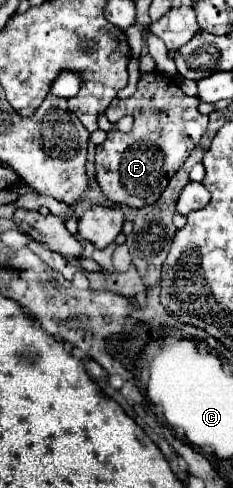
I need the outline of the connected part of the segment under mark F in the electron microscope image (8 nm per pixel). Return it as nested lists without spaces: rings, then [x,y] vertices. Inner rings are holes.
[[[160,72],[140,76],[136,92],[130,98],[116,98],[106,108],[106,118],[112,124],[116,124],[122,116],[132,116],[134,126],[130,132],[110,130],[104,146],[96,148],[96,180],[110,202],[118,206],[144,208],[160,198],[170,178],[198,146],[202,134],[206,132],[208,116],[198,112],[196,96],[186,96],[176,78]]]

